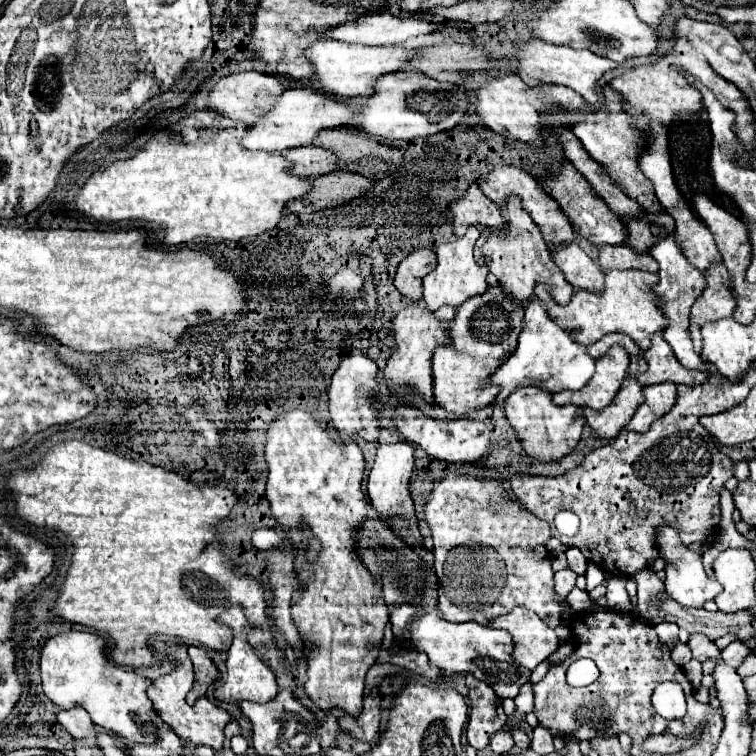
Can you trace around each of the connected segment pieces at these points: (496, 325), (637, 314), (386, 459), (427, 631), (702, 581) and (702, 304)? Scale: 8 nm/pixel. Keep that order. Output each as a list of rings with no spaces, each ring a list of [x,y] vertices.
[[[490,285],[484,295],[470,297],[458,307],[454,319],[446,323],[450,345],[438,345],[432,355],[434,399],[438,405],[462,415],[470,409],[486,407],[496,399],[498,389],[490,385],[490,377],[516,349],[522,331],[524,305],[524,301],[504,293],[500,285]]]
[[[612,269],[606,273],[606,285],[602,293],[588,293],[586,289],[584,291],[578,289],[578,293],[572,295],[572,301],[566,307],[552,301],[544,285],[536,285],[536,297],[548,309],[556,325],[568,331],[572,339],[580,341],[582,345],[596,343],[608,333],[626,333],[640,349],[648,349],[650,335],[654,331],[662,331],[668,323],[662,311],[656,307],[656,301],[652,301],[654,295],[650,293],[650,287],[654,283],[658,283],[658,275],[654,273],[640,271],[640,269]]]
[[[400,441],[400,443],[390,443],[390,445],[380,445],[376,451],[376,459],[374,459],[374,467],[370,469],[368,475],[368,497],[372,501],[372,507],[378,511],[380,519],[388,519],[388,517],[400,517],[404,523],[398,531],[398,535],[414,547],[422,547],[422,537],[416,525],[416,517],[414,517],[414,505],[412,505],[412,497],[408,491],[408,481],[414,469],[414,449],[410,443]]]
[[[400,605],[390,609],[390,623],[396,637],[404,637],[408,633],[408,639],[402,639],[402,645],[408,649],[416,649],[428,655],[430,665],[440,667],[444,673],[474,673],[474,677],[486,681],[492,685],[498,697],[516,697],[518,695],[518,683],[516,681],[504,681],[492,673],[494,663],[512,663],[512,635],[508,631],[498,631],[488,625],[478,625],[476,621],[468,623],[450,623],[444,617],[440,617],[438,607],[418,607],[418,605]]]
[[[660,527],[656,531],[656,539],[658,539],[658,553],[660,557],[666,561],[666,591],[672,599],[676,599],[680,605],[684,607],[702,607],[708,599],[714,599],[720,591],[722,585],[716,579],[710,579],[704,571],[702,565],[702,553],[692,551],[690,547],[686,547],[680,541],[680,531],[676,527]]]
[[[712,263],[704,277],[708,281],[702,295],[694,301],[690,311],[690,335],[694,343],[694,351],[702,351],[702,337],[700,337],[700,325],[708,321],[718,321],[722,317],[730,317],[732,309],[736,305],[732,293],[726,291],[726,285],[730,283],[728,271],[722,263]]]

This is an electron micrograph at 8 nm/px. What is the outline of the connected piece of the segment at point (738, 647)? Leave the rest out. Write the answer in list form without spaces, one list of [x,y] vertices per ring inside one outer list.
[[[732,641],[726,649],[722,649],[722,659],[724,659],[728,665],[738,667],[748,653],[750,653],[750,649],[748,649],[742,641]]]

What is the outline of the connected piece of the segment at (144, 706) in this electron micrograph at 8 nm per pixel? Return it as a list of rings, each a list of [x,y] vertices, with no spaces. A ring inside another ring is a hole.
[[[78,631],[50,637],[42,649],[40,675],[42,675],[44,693],[54,705],[62,709],[84,707],[96,725],[120,733],[132,743],[150,743],[152,739],[156,739],[154,729],[158,725],[158,717],[152,709],[150,699],[146,697],[150,679],[140,677],[136,673],[128,673],[112,665],[104,653],[102,637],[94,633],[78,633]],[[132,713],[140,715],[144,729],[140,729],[134,723]]]

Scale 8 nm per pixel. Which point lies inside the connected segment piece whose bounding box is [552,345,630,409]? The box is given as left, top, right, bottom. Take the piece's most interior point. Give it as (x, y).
(611, 369)

